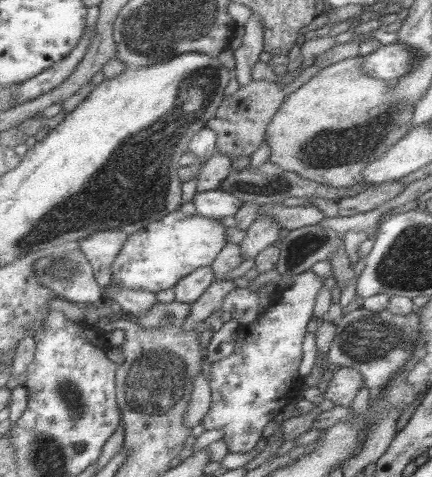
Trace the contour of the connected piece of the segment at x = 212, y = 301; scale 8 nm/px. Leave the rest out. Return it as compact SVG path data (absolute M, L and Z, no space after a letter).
M214 280L205 290L197 302L192 303L191 313L182 324L185 331L198 331L203 327L203 320L220 308L225 294L231 292L235 287L233 280Z

